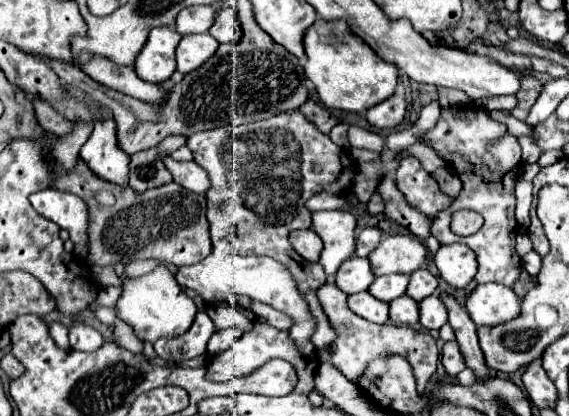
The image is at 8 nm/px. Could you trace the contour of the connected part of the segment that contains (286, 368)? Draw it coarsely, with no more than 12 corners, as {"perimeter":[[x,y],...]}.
{"perimeter":[[270,360],[248,378],[228,382],[228,394],[284,396],[296,386],[286,360]]}

